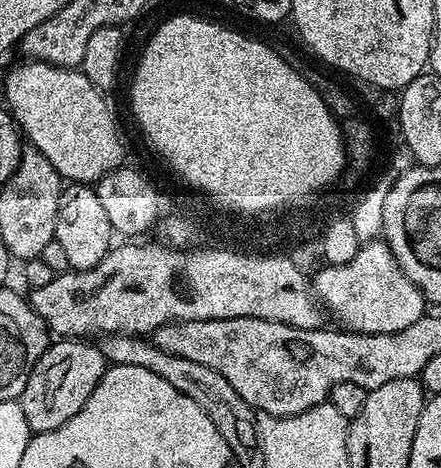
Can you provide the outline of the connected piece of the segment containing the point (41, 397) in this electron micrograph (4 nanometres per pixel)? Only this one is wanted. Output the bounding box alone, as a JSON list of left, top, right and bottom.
[17,338,108,433]

